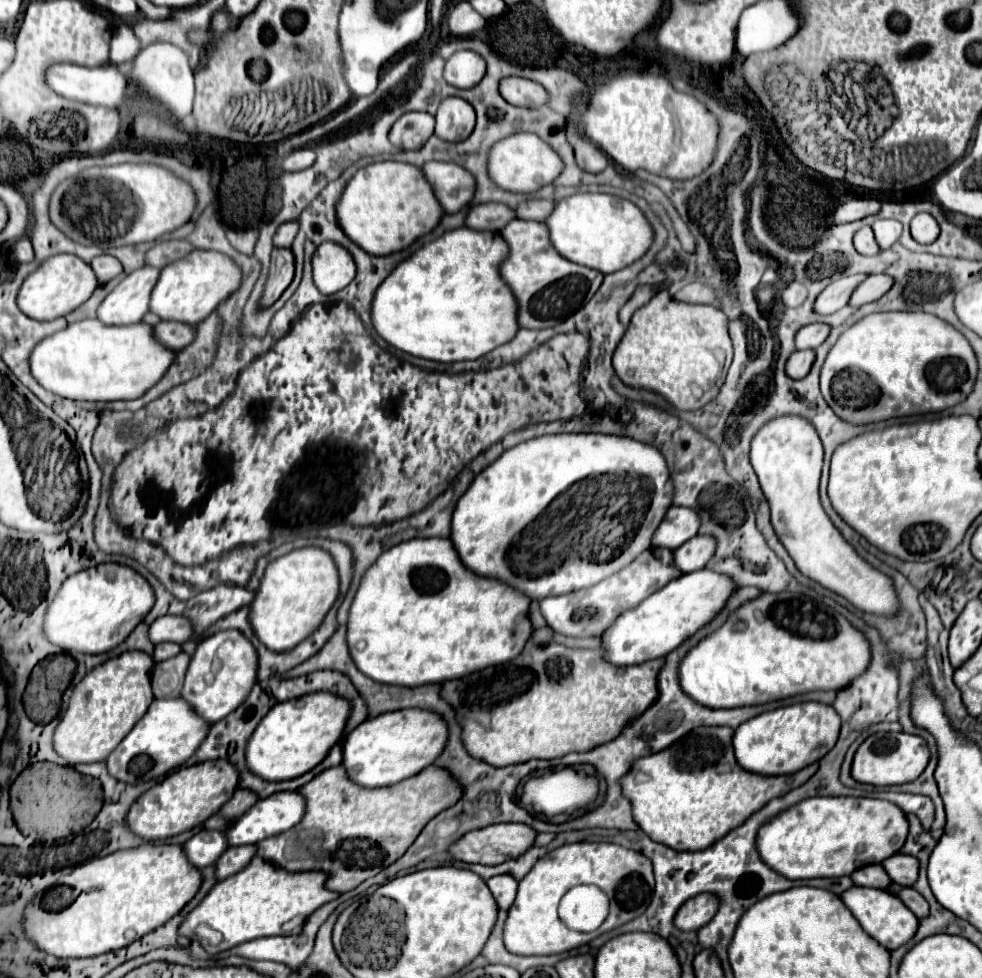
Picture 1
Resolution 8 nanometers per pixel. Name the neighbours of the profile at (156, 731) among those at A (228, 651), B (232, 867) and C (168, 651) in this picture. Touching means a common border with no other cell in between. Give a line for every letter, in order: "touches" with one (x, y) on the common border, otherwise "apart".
A: touches (194, 711)
B: apart
C: apart

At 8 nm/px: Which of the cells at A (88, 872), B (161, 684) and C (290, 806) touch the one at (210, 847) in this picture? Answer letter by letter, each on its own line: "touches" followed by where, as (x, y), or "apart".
A: touches (189, 861)
B: apart
C: touches (226, 839)

